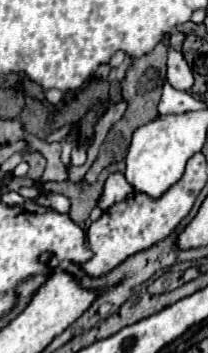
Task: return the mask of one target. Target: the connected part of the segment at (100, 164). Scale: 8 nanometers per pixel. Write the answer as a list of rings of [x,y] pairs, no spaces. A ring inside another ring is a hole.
[[[159,43],[153,51],[133,59],[131,67],[127,69],[125,73],[125,79],[121,81],[121,89],[123,89],[123,99],[127,101],[127,111],[123,115],[123,119],[119,123],[115,123],[111,127],[111,133],[107,135],[107,139],[103,141],[101,149],[99,149],[99,157],[95,159],[95,163],[91,165],[91,169],[87,171],[85,175],[85,181],[87,183],[95,183],[99,173],[111,165],[111,163],[117,163],[117,161],[123,161],[125,159],[125,151],[129,147],[129,141],[131,141],[131,135],[133,131],[143,125],[143,123],[149,123],[151,119],[155,119],[159,113],[157,113],[157,103],[159,103],[159,97],[161,97],[161,85],[163,85],[163,77],[165,77],[165,61],[167,61],[167,47],[163,43]],[[115,135],[115,139],[111,139]]]

